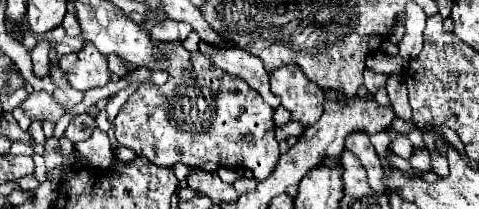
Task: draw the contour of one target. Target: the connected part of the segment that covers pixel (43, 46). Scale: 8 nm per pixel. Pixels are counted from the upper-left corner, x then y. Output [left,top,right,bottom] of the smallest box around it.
[30,40,54,76]

